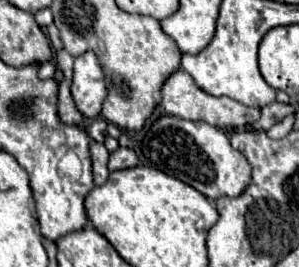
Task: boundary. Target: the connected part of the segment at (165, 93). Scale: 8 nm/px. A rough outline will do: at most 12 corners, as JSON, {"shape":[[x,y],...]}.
{"shape":[[178,69],[162,105],[188,121],[224,131],[260,119],[258,107],[202,91]]}

